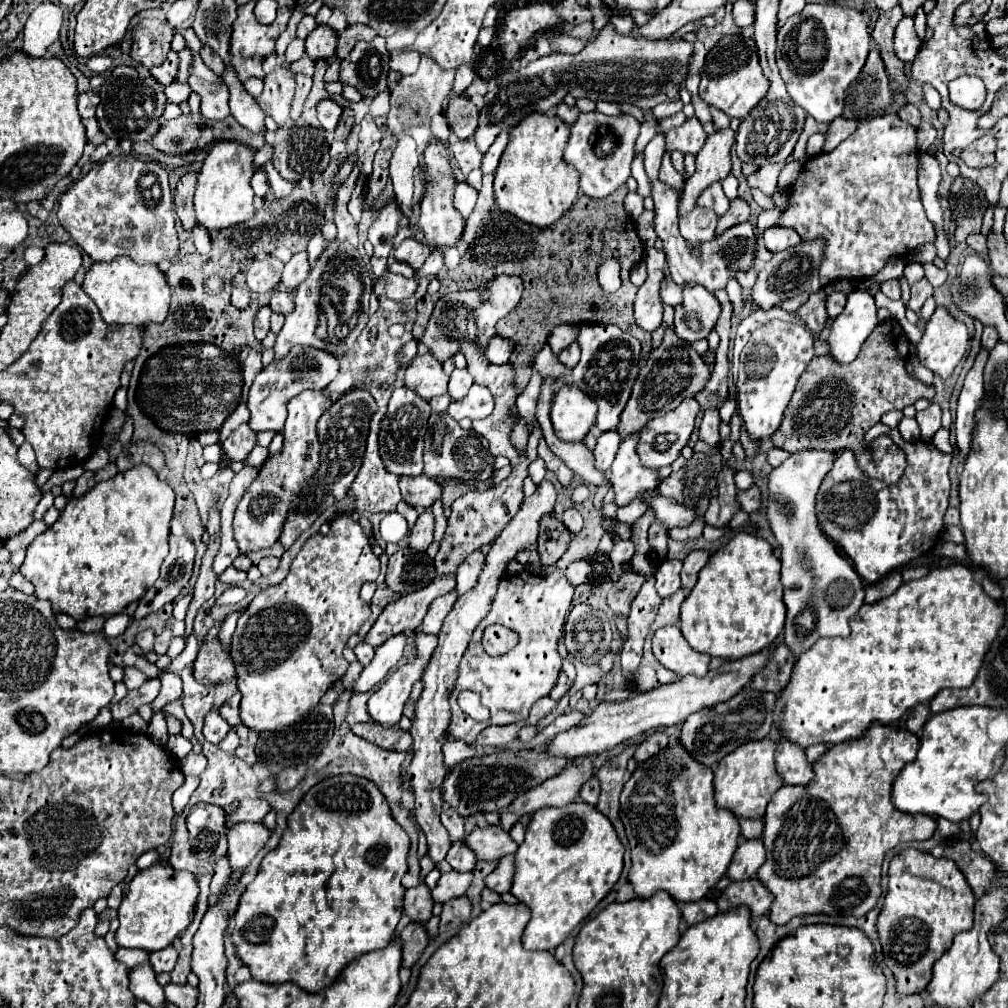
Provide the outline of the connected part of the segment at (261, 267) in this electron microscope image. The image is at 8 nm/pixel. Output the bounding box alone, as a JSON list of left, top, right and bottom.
[246,261,280,293]

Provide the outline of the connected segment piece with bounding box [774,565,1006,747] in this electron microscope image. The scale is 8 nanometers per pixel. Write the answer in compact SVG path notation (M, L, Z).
M962 565L936 567L926 577L904 583L894 595L872 605L862 605L852 619L850 637L818 639L810 651L802 653L794 665L790 683L782 689L780 699L776 699L774 723L778 721L780 711L784 711L780 721L782 735L802 747L820 741L834 745L846 739L856 739L872 721L890 725L908 709L918 703L928 703L946 687L970 687L974 675L978 675L978 667L982 667L990 643L998 637L998 627L1002 627L1004 621L1006 605L986 595L982 585L974 581L970 569Z

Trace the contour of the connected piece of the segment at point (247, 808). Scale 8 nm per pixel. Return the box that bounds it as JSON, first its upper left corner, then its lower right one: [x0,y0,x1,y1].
[232,799,270,823]

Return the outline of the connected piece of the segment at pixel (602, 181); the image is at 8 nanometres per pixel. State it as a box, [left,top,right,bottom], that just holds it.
[564,111,640,199]

